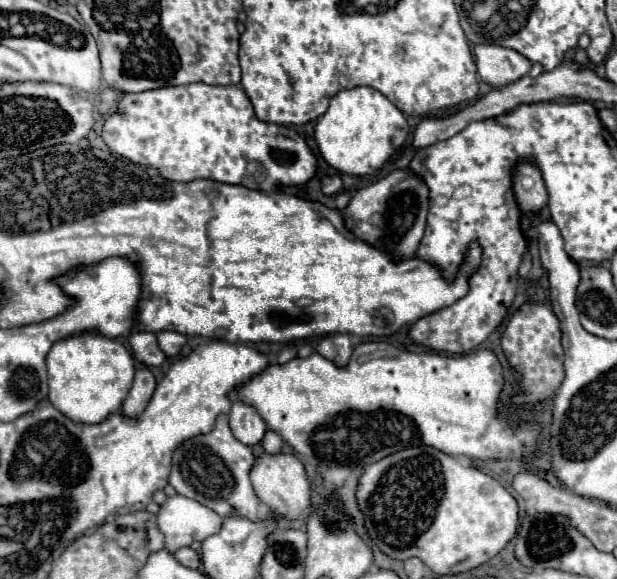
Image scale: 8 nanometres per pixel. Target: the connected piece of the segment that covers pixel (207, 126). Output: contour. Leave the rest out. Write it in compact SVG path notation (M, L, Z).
M191 83L183 87L125 93L117 111L105 119L101 137L113 153L137 165L155 167L165 179L179 183L213 179L219 183L245 185L257 191L275 191L279 187L303 185L315 175L315 155L307 143L293 129L255 119L255 111L239 85L213 87L207 83Z

